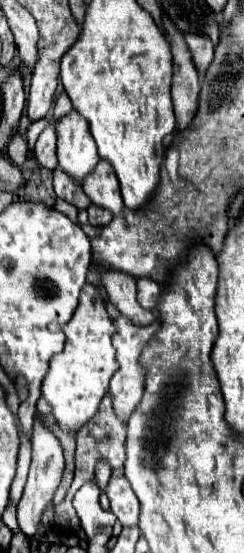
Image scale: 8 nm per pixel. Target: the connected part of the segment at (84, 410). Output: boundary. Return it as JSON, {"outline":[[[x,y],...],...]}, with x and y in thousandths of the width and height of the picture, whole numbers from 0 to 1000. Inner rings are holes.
{"outline":[[[348,514],[332,524],[324,553],[299,575],[258,593],[275,615],[250,640],[201,658],[201,673],[176,691],[176,720],[201,727],[234,770],[258,781],[324,781],[406,741],[414,720],[447,705],[447,687],[480,669],[471,633],[455,626],[455,608],[471,600],[463,579],[439,568],[430,546],[381,514]]]}

